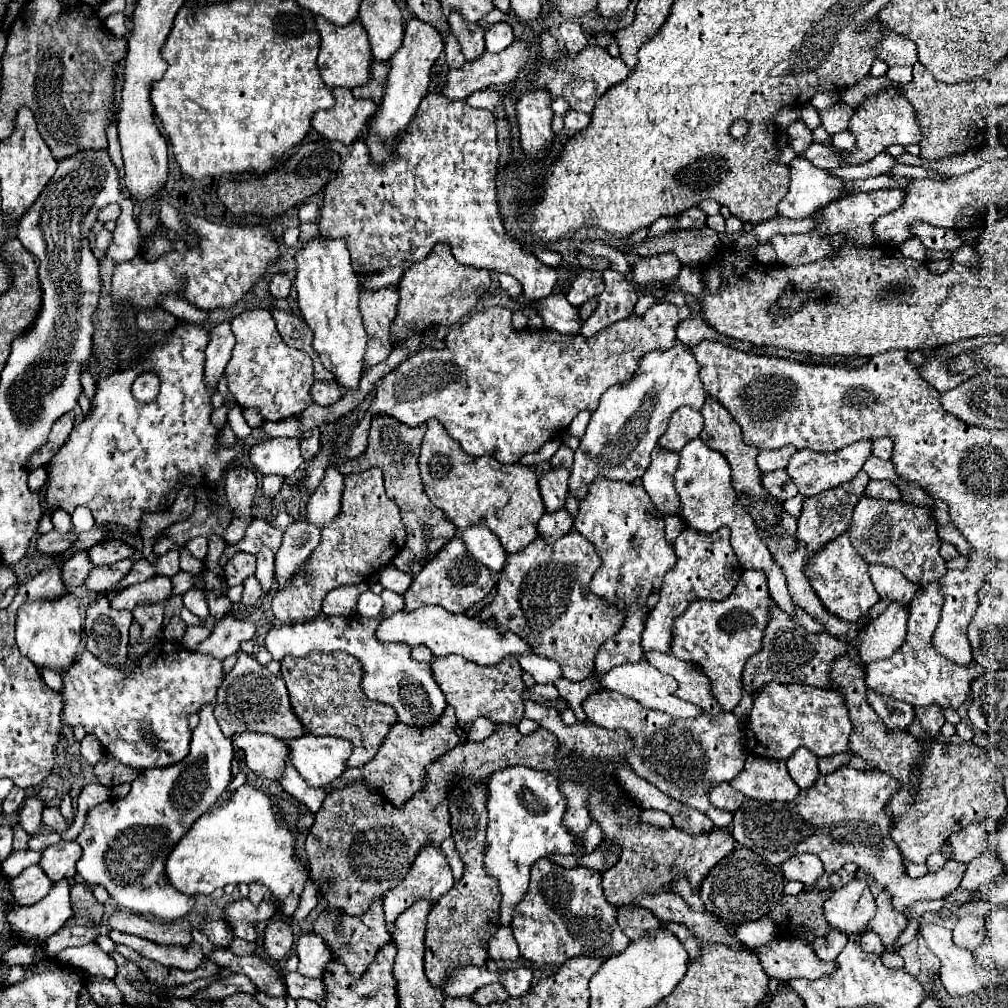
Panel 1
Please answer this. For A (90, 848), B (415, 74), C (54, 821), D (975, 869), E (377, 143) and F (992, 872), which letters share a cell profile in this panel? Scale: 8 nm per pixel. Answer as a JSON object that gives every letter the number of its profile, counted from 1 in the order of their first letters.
{"A":1,"B":2,"C":3,"D":4,"E":2,"F":4}

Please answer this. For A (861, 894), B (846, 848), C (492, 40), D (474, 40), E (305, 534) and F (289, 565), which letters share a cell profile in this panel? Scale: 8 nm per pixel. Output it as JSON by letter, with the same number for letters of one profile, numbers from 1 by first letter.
{"A":1,"B":2,"C":3,"D":4,"E":5,"F":5}

